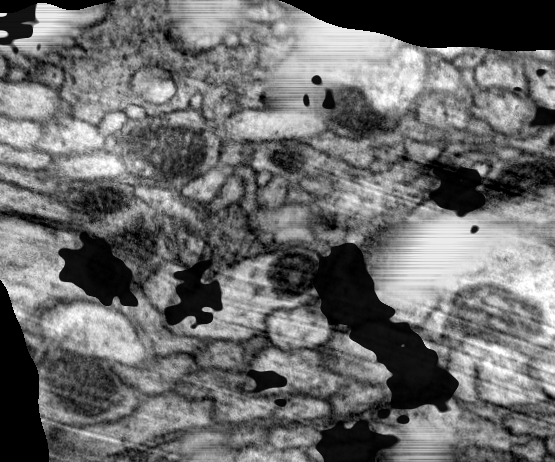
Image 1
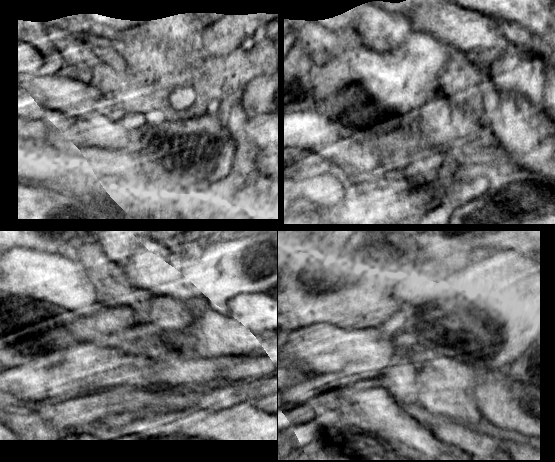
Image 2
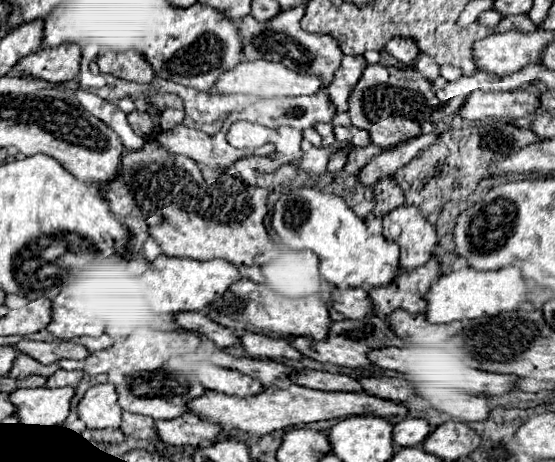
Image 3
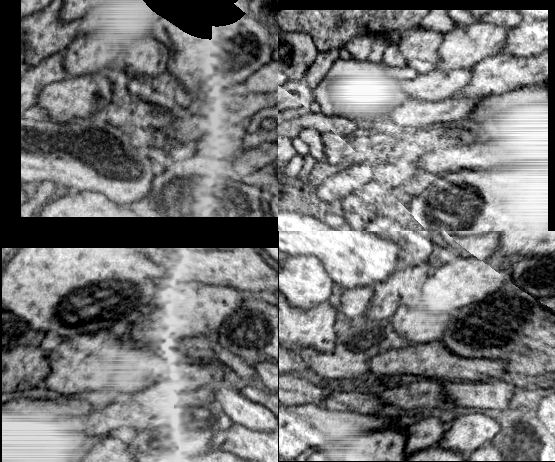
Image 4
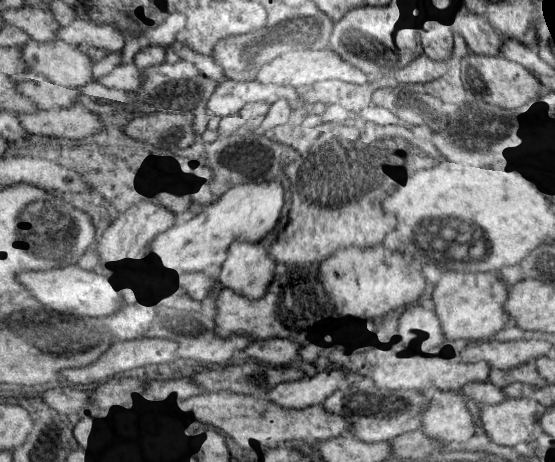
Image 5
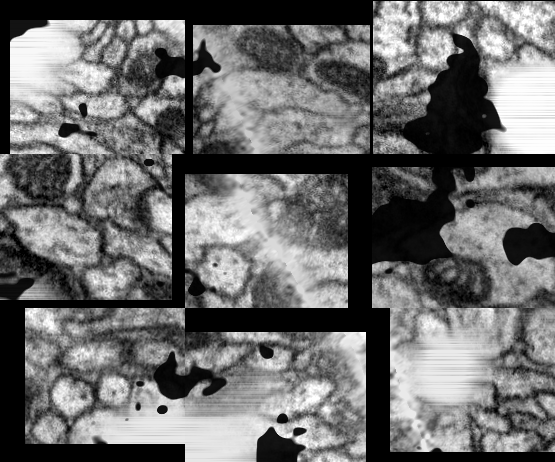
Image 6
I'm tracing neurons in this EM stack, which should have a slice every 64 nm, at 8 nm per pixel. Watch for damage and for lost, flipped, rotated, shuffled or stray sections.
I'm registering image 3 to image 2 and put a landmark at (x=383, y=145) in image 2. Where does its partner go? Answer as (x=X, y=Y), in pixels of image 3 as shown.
(x=185, y=87)

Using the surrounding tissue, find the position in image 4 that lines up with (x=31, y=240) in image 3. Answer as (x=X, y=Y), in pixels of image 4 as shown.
(x=77, y=289)

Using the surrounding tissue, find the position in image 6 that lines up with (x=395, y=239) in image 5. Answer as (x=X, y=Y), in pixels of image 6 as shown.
(x=398, y=270)

